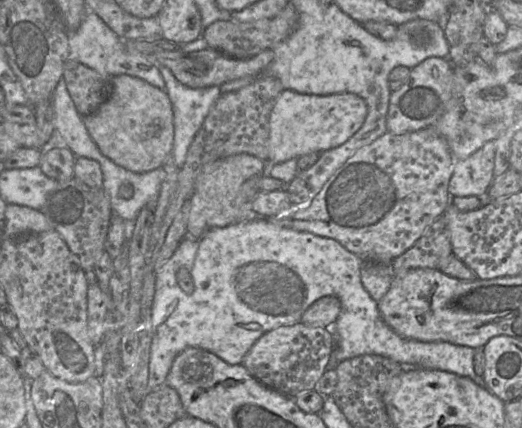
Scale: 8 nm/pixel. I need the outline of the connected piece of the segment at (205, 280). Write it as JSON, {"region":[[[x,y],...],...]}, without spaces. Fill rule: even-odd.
{"region":[[[257,216],[249,221],[241,221],[229,225],[227,227],[217,227],[208,230],[199,240],[191,237],[185,237],[179,244],[178,248],[174,252],[173,256],[160,268],[155,271],[155,294],[152,304],[152,341],[150,346],[150,357],[148,365],[148,388],[156,389],[165,383],[166,377],[170,371],[174,358],[187,347],[198,347],[204,349],[229,365],[239,365],[242,363],[242,359],[248,350],[251,348],[253,343],[266,331],[274,329],[282,325],[291,325],[300,322],[303,312],[317,299],[324,296],[336,296],[341,302],[341,311],[331,326],[331,332],[334,336],[334,349],[329,359],[330,368],[335,368],[335,366],[349,358],[364,354],[380,355],[389,358],[393,361],[398,362],[404,367],[421,367],[426,369],[437,369],[447,372],[452,372],[460,376],[465,376],[473,380],[476,384],[484,386],[484,381],[482,376],[479,376],[474,371],[473,357],[475,349],[462,346],[457,344],[452,344],[444,341],[435,342],[423,342],[414,339],[409,339],[400,336],[394,330],[392,330],[383,320],[377,305],[377,301],[371,298],[369,293],[363,287],[360,278],[360,268],[362,265],[362,258],[356,255],[345,247],[343,247],[338,241],[315,235],[310,232],[296,231],[289,228],[284,228],[275,225],[267,219],[267,217]],[[180,268],[186,268],[192,277],[195,289],[192,294],[188,295],[182,291],[179,287],[176,274]]]}

